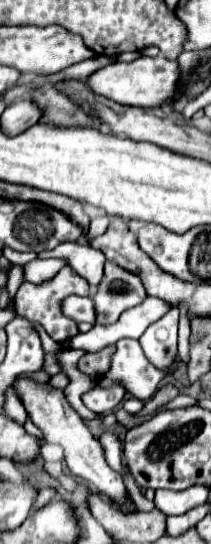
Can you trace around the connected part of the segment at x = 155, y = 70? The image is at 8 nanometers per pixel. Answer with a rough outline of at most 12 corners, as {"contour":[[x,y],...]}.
{"contour":[[141,56],[95,70],[87,88],[127,106],[175,98],[177,60]]}

